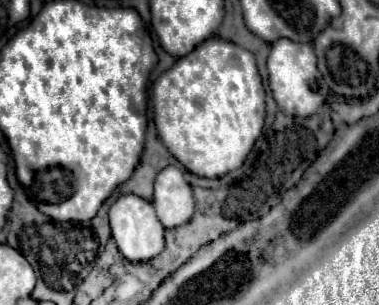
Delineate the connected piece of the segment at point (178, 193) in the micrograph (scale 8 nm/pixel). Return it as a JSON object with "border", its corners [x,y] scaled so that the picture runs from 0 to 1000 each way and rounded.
{"border":[[[446,541],[414,574],[404,679],[414,692],[420,725],[441,751],[488,738],[509,711],[509,626],[467,548]]]}

